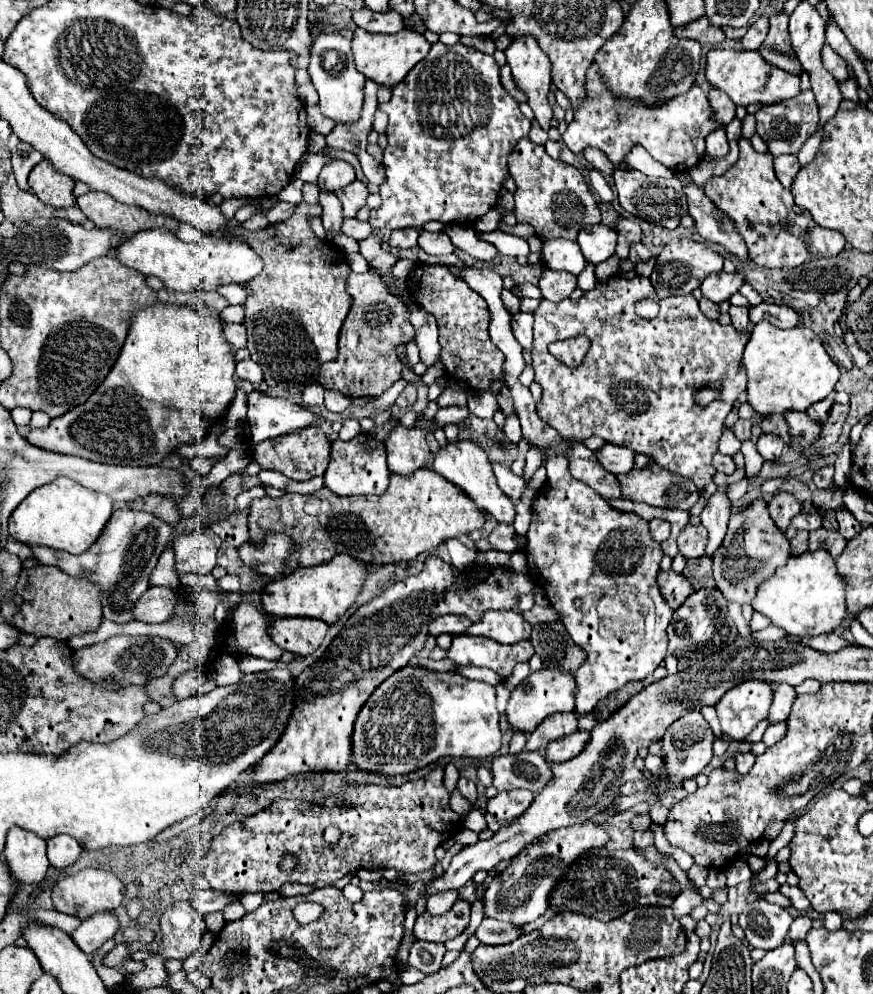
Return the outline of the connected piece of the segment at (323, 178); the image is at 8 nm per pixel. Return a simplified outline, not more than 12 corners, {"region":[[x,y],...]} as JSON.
{"region":[[346,161],[324,165],[318,175],[320,191],[336,189],[356,179]]}

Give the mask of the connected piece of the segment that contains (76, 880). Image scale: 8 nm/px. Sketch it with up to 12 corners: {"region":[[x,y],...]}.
{"region":[[84,869],[52,889],[54,907],[88,919],[120,907],[114,873]]}

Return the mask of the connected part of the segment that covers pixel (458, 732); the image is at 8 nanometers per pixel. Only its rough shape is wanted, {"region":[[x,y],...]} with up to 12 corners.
{"region":[[406,665],[360,709],[352,761],[406,775],[494,757],[490,683]]}

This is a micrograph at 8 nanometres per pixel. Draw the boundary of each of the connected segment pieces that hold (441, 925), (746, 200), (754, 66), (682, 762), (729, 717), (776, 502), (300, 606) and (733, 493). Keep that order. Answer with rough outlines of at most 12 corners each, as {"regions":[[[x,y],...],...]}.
{"regions":[[[458,899],[444,915],[424,911],[414,937],[444,943],[470,921],[470,903]],[[740,139],[704,191],[756,265],[798,267],[846,239],[816,225]],[[712,49],[706,81],[736,105],[786,101],[800,77],[758,51]],[[700,711],[672,723],[662,739],[668,779],[702,773],[714,733]],[[752,679],[716,703],[722,731],[742,741],[766,719],[774,685]],[[776,493],[768,501],[768,513],[784,531],[802,503],[790,493]],[[348,555],[266,583],[270,617],[332,625],[356,601],[364,563]],[[746,478],[731,484],[727,496],[731,502],[741,499],[749,489]]]}

